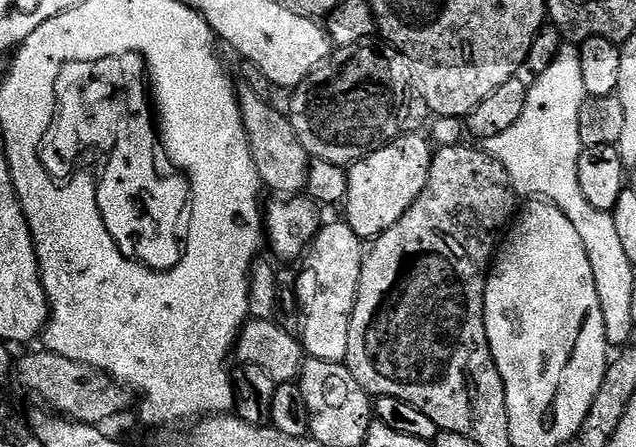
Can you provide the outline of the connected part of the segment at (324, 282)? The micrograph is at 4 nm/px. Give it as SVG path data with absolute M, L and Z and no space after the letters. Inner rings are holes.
M345 220L323 224L301 262L302 274L296 277L300 310L300 340L309 356L325 361L345 362L348 355L348 327L360 287L360 271L364 256L363 238L352 231Z

